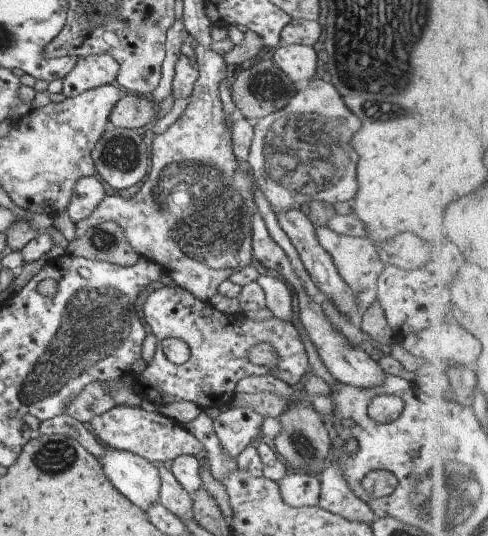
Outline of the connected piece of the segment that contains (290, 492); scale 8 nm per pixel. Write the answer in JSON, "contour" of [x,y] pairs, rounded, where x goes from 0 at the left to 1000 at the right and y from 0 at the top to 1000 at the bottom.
{"contour":[[[625,881],[588,884],[574,897],[578,931],[598,946],[650,944],[656,927],[656,896]]]}

